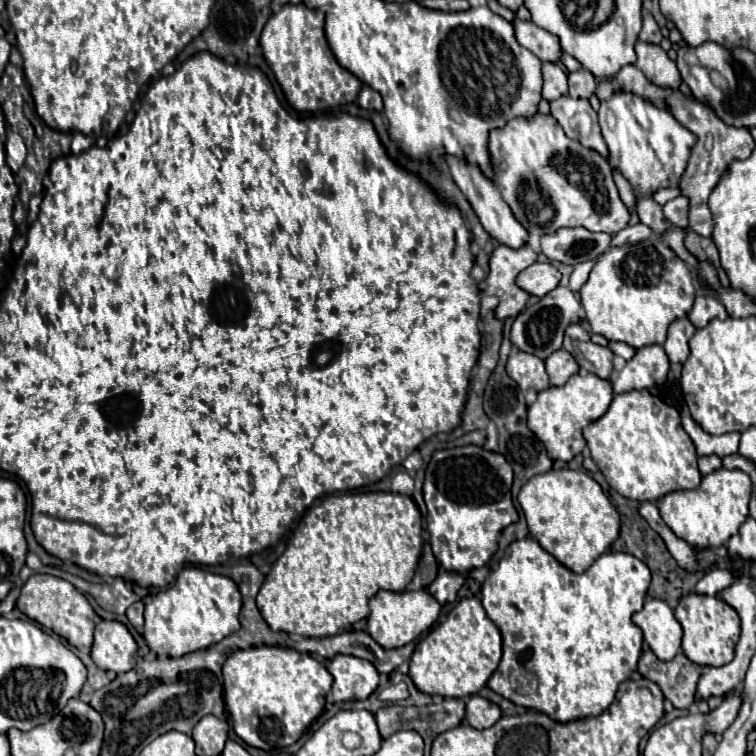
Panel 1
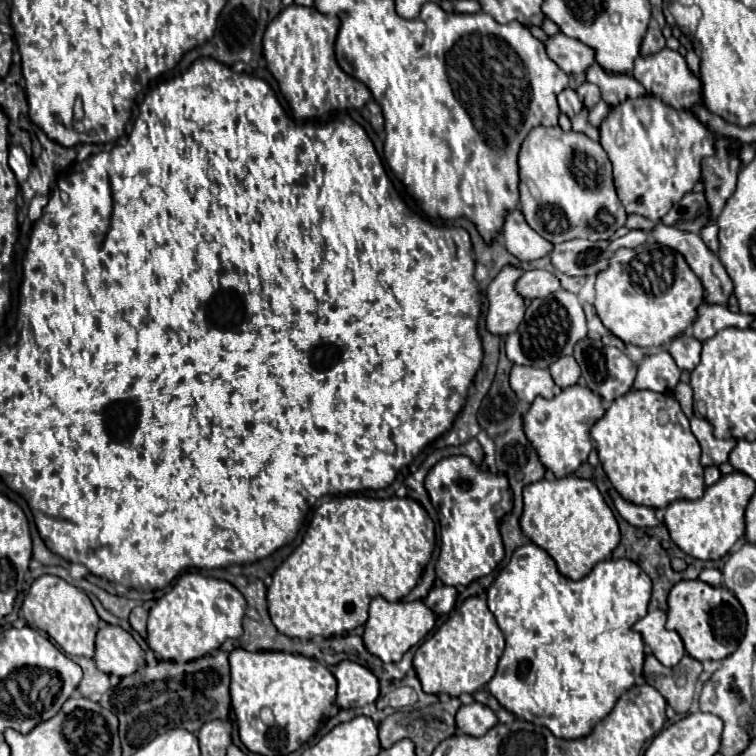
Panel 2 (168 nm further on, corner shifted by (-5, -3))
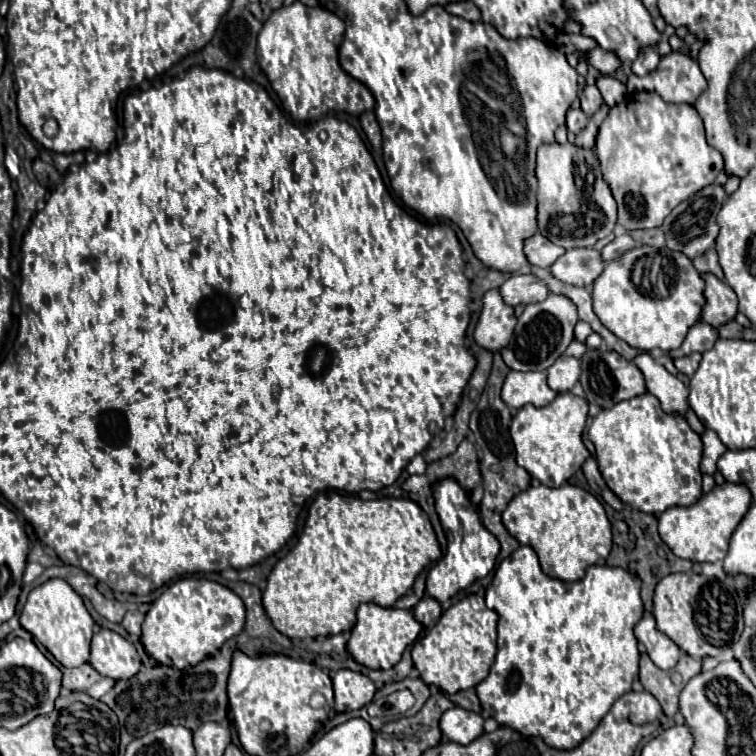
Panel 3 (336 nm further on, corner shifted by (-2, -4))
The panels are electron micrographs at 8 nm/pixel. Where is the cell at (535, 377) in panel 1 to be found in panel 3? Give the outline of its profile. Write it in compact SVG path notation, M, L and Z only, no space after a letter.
M509 371L503 383L501 397L509 407L521 409L527 403L543 407L551 403L557 397L557 393L547 385L547 375L541 371Z

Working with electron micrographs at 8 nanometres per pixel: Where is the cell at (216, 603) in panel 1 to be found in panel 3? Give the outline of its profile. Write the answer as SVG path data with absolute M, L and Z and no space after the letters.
M183 577L171 583L165 593L151 603L151 609L143 621L141 643L161 665L185 669L215 653L227 639L239 635L243 623L245 605L237 593L209 579Z

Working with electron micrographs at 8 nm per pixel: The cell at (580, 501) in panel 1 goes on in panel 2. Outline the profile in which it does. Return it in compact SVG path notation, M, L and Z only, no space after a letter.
M566 476L566 478L542 478L540 482L524 488L524 512L520 528L526 538L548 552L556 562L560 574L570 580L584 578L594 564L608 560L612 550L620 542L620 530L616 518L592 480Z

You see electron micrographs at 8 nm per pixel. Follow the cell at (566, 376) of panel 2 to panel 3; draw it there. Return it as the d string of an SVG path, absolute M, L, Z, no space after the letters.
M561 355L549 369L547 369L547 383L551 385L551 389L555 389L557 393L569 391L577 381L579 381L579 361L575 357L567 357Z

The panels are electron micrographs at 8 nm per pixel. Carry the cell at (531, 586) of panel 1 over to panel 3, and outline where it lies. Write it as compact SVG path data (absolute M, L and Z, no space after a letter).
M521 545L515 553L511 553L511 557L507 557L507 561L503 561L497 571L495 571L495 577L487 589L487 595L485 595L485 601L487 601L487 607L493 609L497 615L499 615L499 621L497 621L497 629L499 629L499 637L497 637L497 659L487 675L487 679L483 679L475 691L477 691L477 697L483 705L483 713L487 717L493 717L497 719L501 725L507 725L507 727L513 727L515 731L523 733L523 735L537 735L541 737L547 745L555 747L555 749L573 749L575 745L579 745L597 725L599 721L605 717L605 713L611 709L611 705L627 691L631 691L631 683L633 679L637 677L639 673L639 653L637 653L637 639L633 635L633 627L635 623L641 619L643 615L643 601L641 601L641 581L639 577L635 577L633 573L621 569L621 567L609 567L609 565L591 565L585 573L585 577L581 581L573 581L573 583L567 583L567 581L559 581L559 579L553 579L549 575L543 573L541 565L539 565L539 559L537 559L537 553L527 547L527 545Z

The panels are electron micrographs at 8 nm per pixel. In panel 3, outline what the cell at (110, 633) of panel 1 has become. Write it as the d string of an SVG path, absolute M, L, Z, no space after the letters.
M101 629L93 635L89 663L101 675L111 677L115 681L133 677L141 667L141 659L135 647L111 629Z

